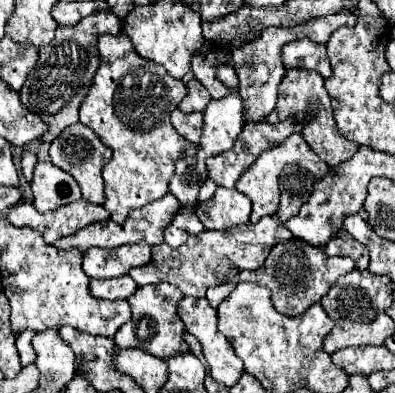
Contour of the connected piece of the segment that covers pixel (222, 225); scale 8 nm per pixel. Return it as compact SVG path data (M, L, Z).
M217 187L215 195L195 207L195 215L205 225L205 229L229 229L233 225L249 223L251 201L237 189Z

